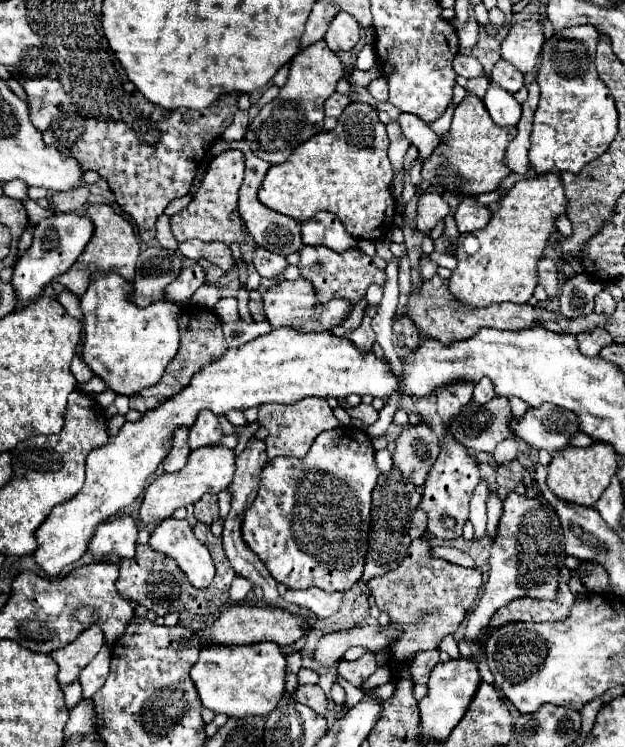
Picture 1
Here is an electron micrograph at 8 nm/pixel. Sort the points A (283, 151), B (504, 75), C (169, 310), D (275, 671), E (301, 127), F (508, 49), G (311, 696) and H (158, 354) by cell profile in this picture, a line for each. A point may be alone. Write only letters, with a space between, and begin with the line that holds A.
A E
B
C H
D
F
G

